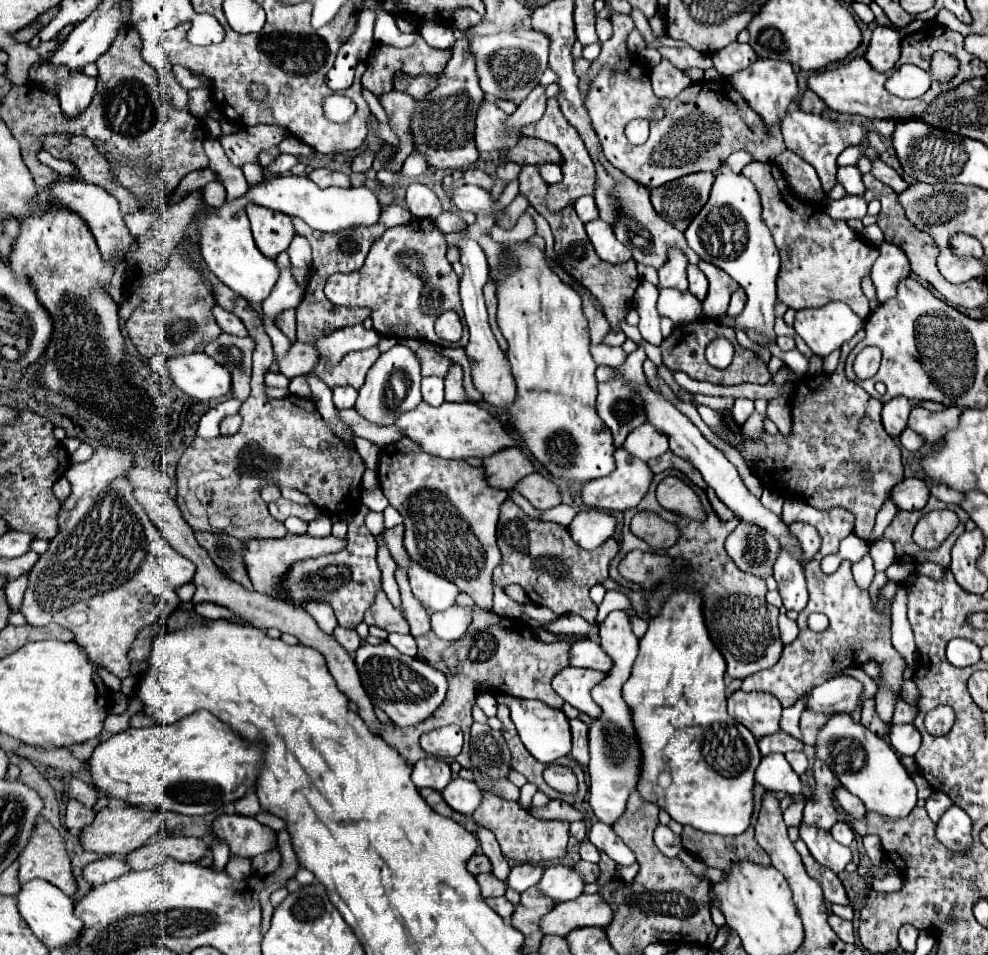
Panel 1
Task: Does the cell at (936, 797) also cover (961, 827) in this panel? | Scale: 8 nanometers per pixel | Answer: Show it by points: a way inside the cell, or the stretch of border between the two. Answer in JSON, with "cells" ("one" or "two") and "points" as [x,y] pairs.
{"cells":"two","points":[[936,823],[939,821],[939,818],[941,818],[941,816],[951,806],[953,806],[954,803]]}

